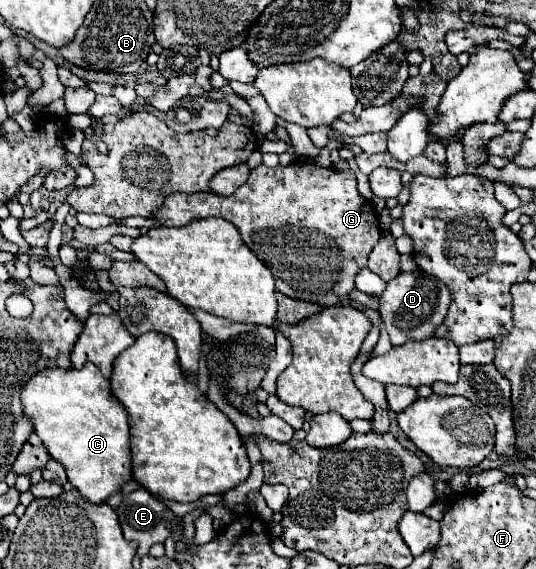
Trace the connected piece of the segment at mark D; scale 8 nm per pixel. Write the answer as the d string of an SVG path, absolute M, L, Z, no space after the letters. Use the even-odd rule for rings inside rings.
M421 270L401 272L397 278L387 282L387 288L379 296L379 314L385 320L389 340L393 346L433 336L435 328L441 324L447 310L449 310L449 288L445 288L441 280L433 280L433 276L425 276L425 272Z

